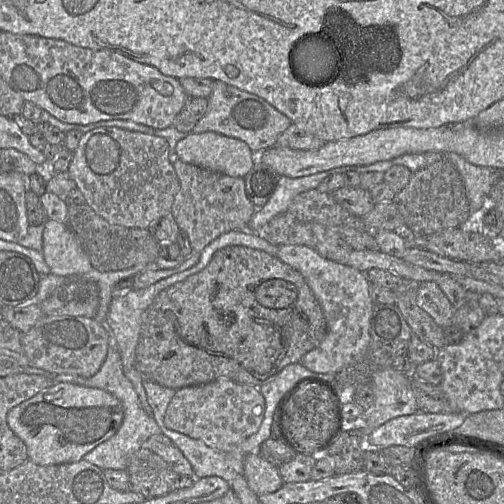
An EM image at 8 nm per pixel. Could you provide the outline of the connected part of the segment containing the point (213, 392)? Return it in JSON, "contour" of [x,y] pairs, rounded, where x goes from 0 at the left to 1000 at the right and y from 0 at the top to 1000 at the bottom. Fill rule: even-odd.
{"contour":[[[433,750],[409,762],[347,774],[325,823],[325,841],[333,851],[367,861],[383,871],[397,871],[415,887],[433,893],[458,893],[512,855],[524,819],[526,794],[510,768],[468,760],[452,750]]]}

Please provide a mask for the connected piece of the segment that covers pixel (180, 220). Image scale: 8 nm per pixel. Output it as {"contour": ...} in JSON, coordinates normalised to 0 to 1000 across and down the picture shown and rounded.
{"contour":[[[351,317],[345,337],[355,357],[339,425],[357,458],[371,464],[383,500],[405,492],[440,464],[492,448],[508,413],[486,383],[484,355],[419,339]]]}

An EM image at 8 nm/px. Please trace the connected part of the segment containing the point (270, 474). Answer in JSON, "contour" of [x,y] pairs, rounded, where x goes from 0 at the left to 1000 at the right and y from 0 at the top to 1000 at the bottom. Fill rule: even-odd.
{"contour":[[[490,901],[482,913],[484,940],[494,968],[512,984],[542,978],[563,960],[554,931],[518,903]]]}

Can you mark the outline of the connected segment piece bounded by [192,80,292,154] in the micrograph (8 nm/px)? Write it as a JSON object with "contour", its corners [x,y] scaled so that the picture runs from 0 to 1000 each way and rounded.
{"contour":[[[423,159],[423,179],[411,198],[411,220],[389,244],[381,264],[429,262],[474,276],[484,280],[506,306],[546,290],[554,270],[579,244],[567,228],[522,194],[433,159]]]}

